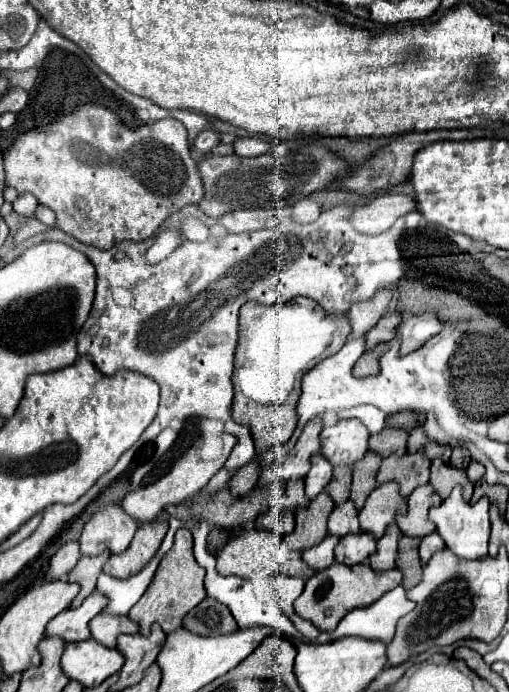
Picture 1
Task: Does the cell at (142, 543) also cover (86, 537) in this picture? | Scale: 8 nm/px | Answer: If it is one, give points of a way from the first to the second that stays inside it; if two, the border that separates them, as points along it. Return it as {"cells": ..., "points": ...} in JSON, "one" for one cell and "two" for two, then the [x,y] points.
{"cells":"two","points":[[110,553],[120,554],[127,550],[137,533],[140,523]]}

